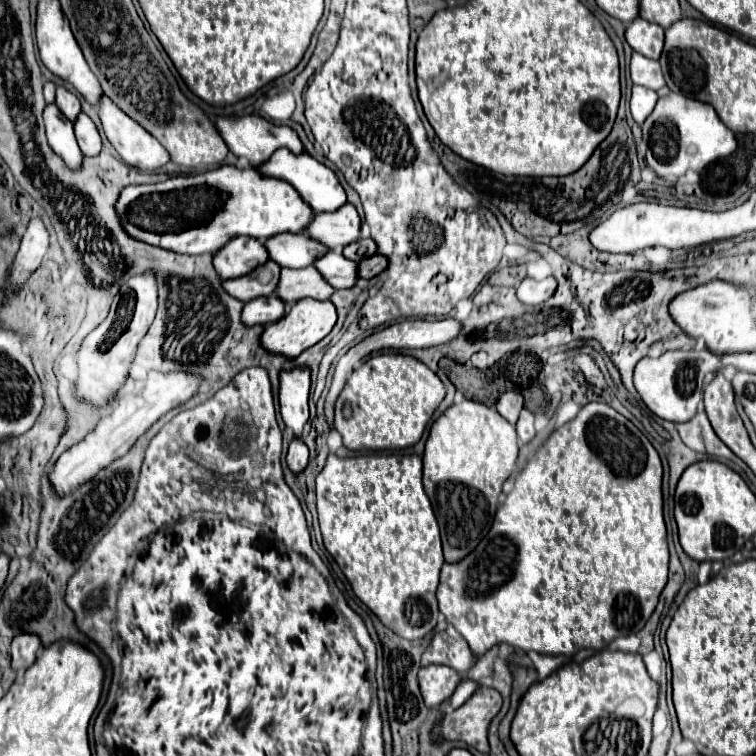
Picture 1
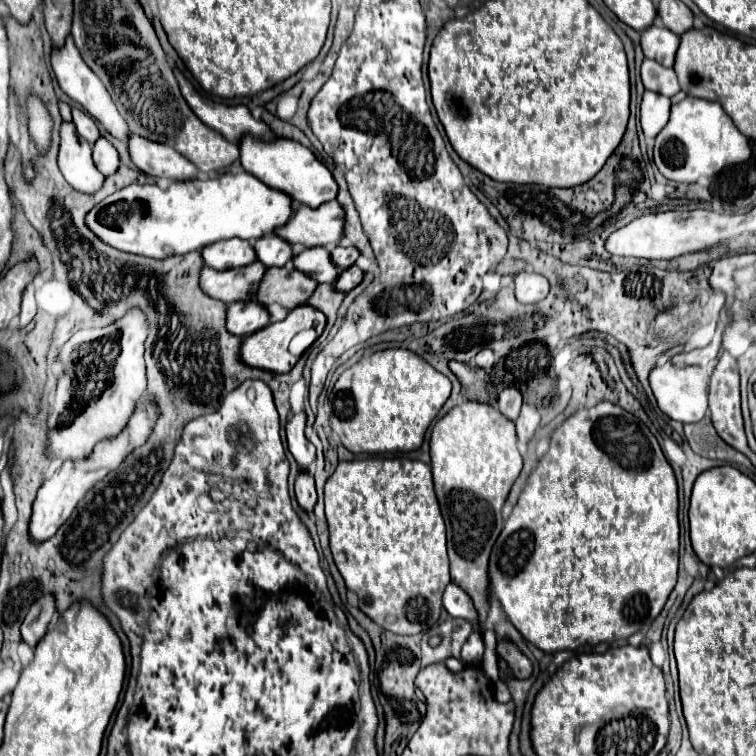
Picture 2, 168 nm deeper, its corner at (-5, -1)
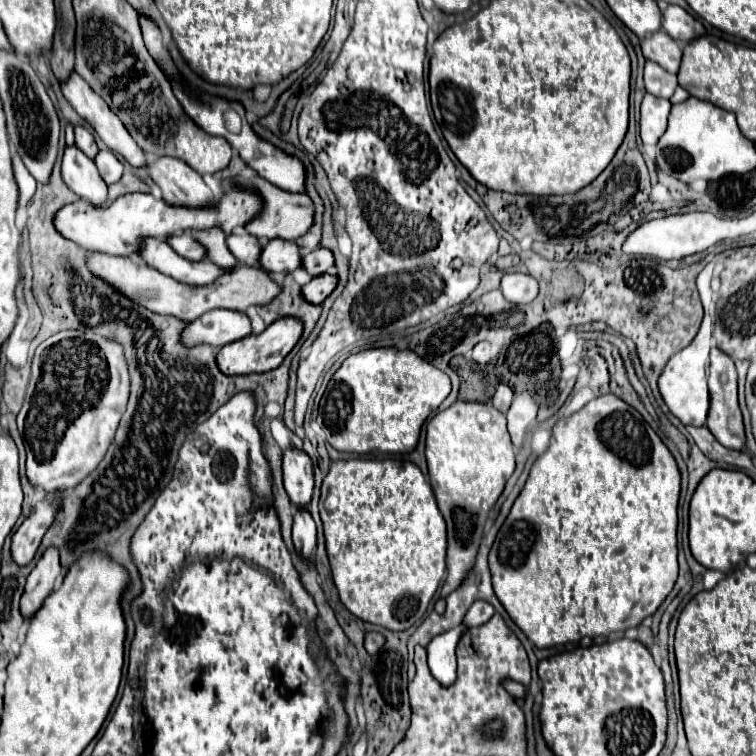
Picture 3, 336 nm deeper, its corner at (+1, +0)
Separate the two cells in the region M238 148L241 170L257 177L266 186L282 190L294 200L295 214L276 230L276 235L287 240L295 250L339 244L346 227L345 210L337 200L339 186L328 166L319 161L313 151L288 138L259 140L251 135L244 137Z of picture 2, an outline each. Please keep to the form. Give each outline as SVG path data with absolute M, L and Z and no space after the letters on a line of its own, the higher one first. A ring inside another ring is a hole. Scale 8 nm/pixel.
M248 135L241 140L238 148L240 151L238 162L241 170L257 177L266 186L282 190L291 196L295 204L319 208L319 205L337 199L339 186L333 174L328 166L319 161L316 154L303 144L288 138L273 137L273 139L259 140Z
M330 200L326 204L319 205L319 208L309 208L306 205L295 204L295 214L287 224L276 230L276 235L287 240L295 247L295 250L324 247L327 244L337 246L345 234L345 210L338 200Z

